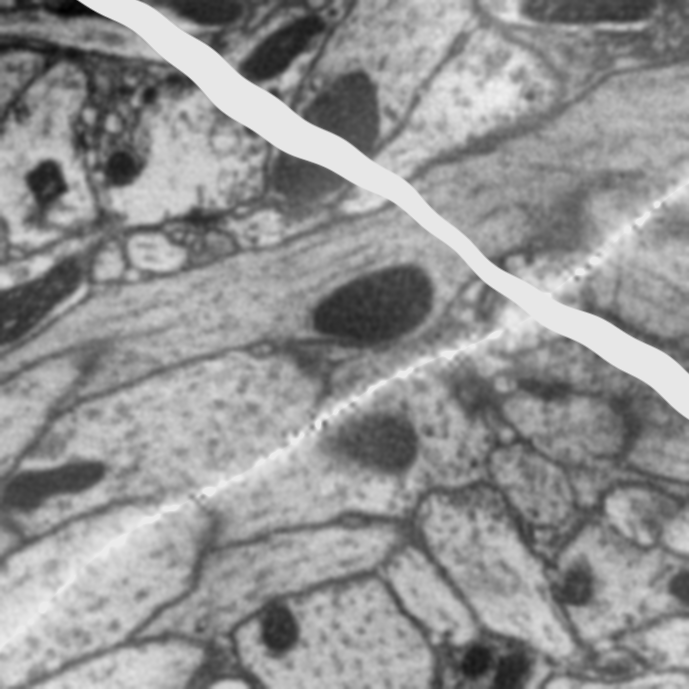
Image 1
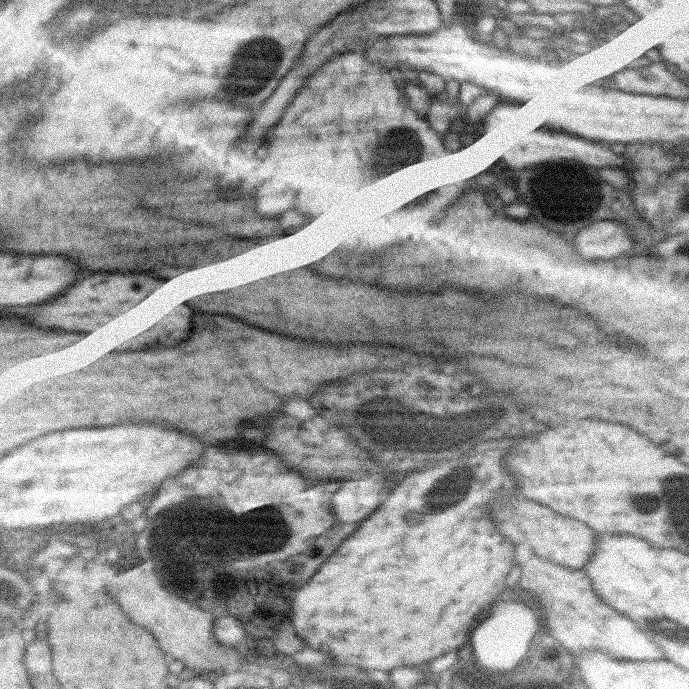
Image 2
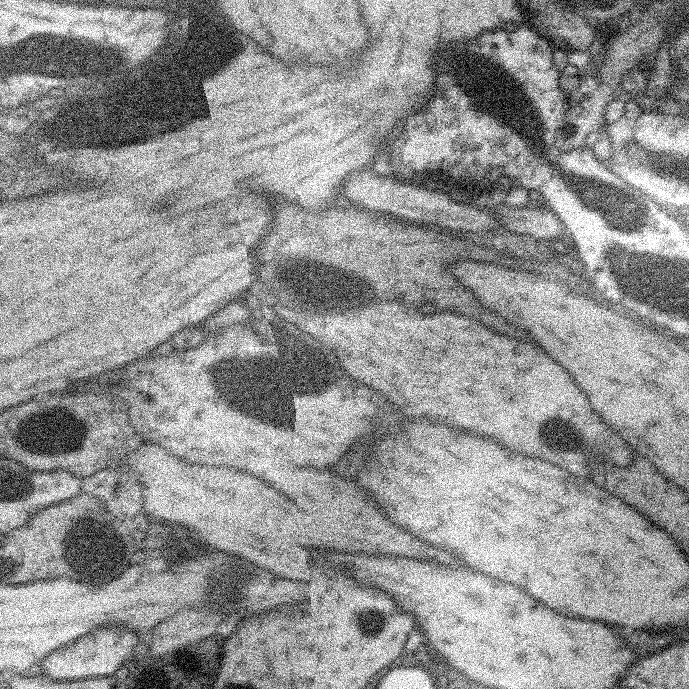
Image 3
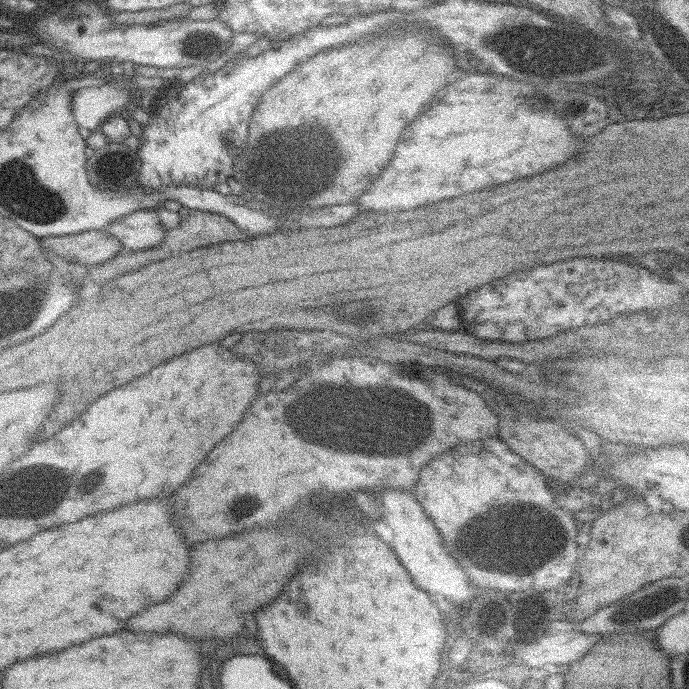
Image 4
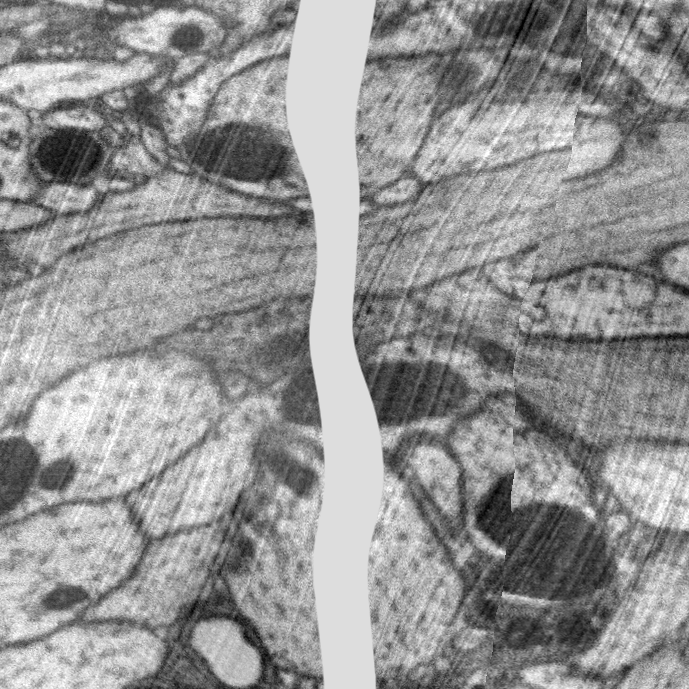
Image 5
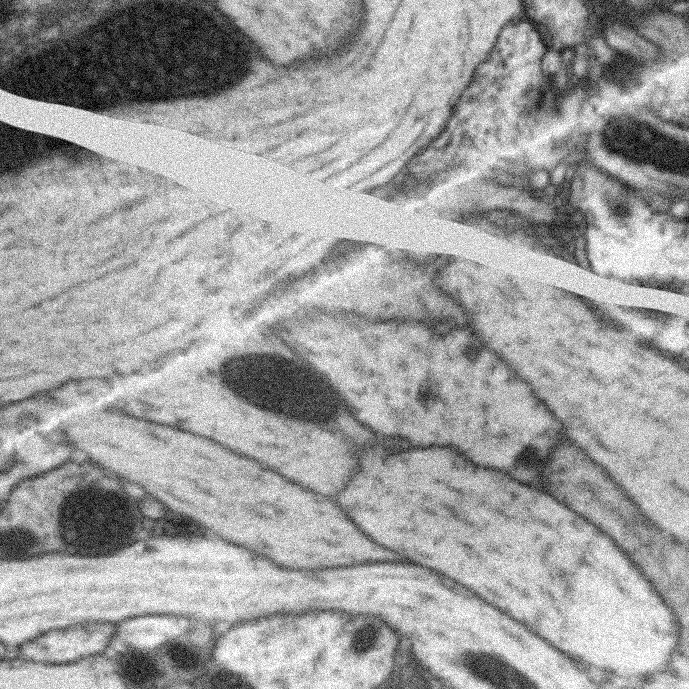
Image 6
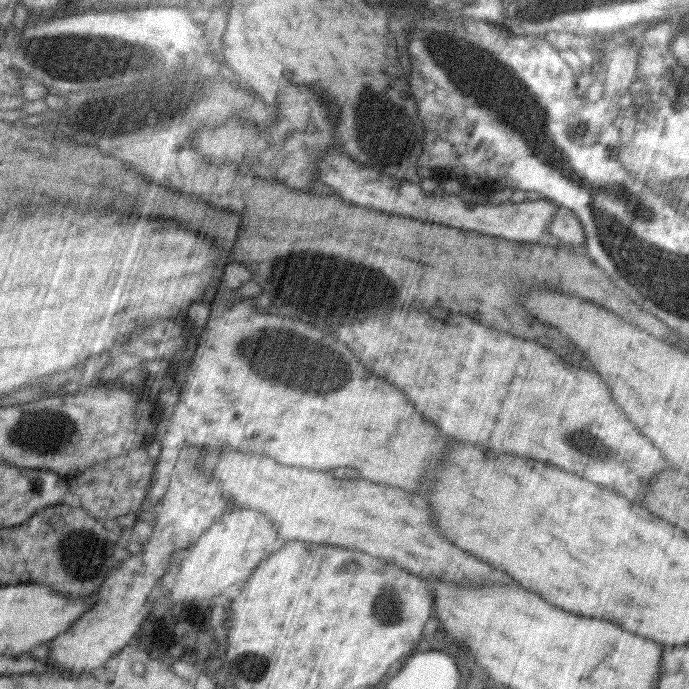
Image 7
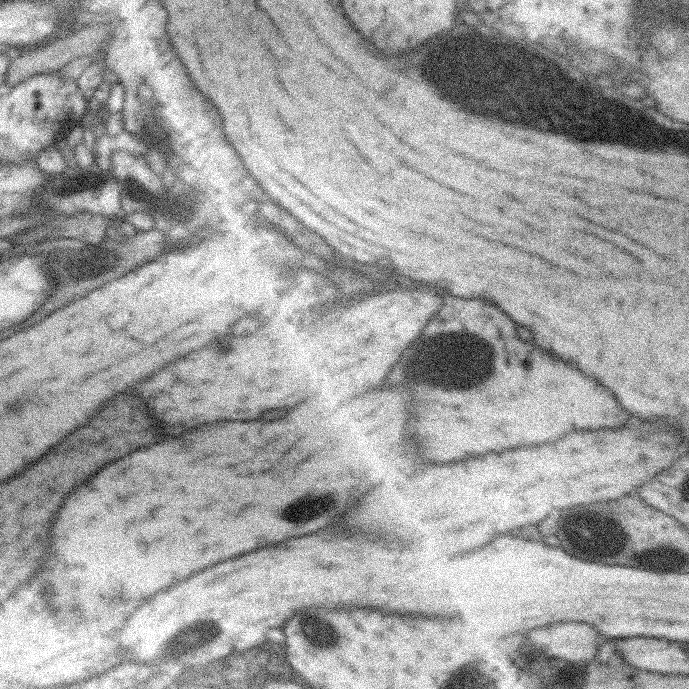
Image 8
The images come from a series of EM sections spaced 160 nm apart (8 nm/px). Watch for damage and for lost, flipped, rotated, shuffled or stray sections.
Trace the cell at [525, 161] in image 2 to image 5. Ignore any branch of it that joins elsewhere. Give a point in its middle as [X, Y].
[82, 118]

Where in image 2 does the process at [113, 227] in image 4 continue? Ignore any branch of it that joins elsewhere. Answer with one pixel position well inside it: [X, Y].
[611, 241]

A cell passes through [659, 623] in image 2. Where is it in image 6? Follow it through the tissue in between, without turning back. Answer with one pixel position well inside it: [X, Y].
[431, 507]

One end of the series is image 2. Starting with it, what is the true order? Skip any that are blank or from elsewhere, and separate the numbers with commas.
2, 5, 4, 1, 7, 3, 6, 8

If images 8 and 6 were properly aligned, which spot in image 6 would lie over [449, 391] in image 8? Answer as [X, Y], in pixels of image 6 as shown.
[281, 415]

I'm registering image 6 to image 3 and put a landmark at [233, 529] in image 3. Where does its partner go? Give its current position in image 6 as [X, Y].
[252, 521]

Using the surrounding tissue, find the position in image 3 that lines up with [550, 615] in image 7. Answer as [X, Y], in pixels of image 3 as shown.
[541, 616]

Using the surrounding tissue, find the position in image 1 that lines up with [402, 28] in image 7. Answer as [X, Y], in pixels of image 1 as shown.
[326, 16]

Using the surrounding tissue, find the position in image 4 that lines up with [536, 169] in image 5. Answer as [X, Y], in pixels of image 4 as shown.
[520, 192]

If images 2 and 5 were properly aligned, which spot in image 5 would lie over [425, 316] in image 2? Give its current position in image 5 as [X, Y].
[243, 246]

